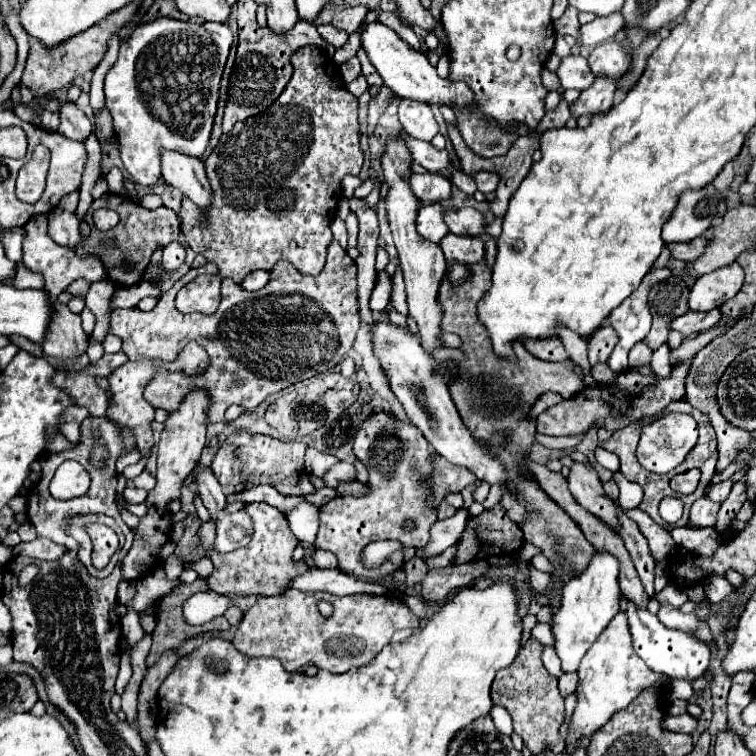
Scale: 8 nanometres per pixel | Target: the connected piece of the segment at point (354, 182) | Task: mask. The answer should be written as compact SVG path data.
M351 174L345 175L341 182L341 188L345 192L345 196L351 196L361 182L362 180L358 176L352 176Z

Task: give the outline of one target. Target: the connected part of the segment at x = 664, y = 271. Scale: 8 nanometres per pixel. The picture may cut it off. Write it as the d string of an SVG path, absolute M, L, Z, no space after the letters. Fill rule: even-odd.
M667 267L650 271L639 284L639 288L605 320L605 324L611 324L619 334L619 344L615 346L609 358L609 366L615 374L629 370L627 366L629 350L649 334L651 314L647 308L647 296L654 285L670 276L670 272L671 269Z

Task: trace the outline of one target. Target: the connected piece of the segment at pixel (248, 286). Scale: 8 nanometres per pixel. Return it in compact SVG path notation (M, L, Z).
M257 270L241 282L241 288L243 290L259 290L261 286L265 286L265 282L269 282L269 272L267 270Z

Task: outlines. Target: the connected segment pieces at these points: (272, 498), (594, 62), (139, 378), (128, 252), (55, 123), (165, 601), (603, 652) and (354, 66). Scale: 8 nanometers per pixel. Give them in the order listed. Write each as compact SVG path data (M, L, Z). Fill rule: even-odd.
M255 486L243 494L231 494L227 496L227 503L233 501L242 501L242 502L267 502L271 506L277 506L279 510L283 508L293 508L293 504L299 504L303 502L301 496L279 496L279 492L273 488L273 486Z
M609 40L591 52L589 68L595 76L611 78L619 86L621 78L631 68L631 56L625 52L625 48L617 40Z
M137 360L137 362L125 362L125 366L119 366L117 370L113 370L107 376L109 382L109 408L107 408L107 416L113 418L115 422L125 422L125 426L133 426L133 432L137 436L137 450L141 454L141 458L149 458L153 452L153 430L151 430L151 422L155 418L155 410L153 406L149 406L149 402L145 402L143 398L143 390L145 390L145 382L149 382L149 378L159 370L157 362L153 360Z
M105 194L99 200L93 200L91 208L85 214L85 222L91 226L91 234L87 238L87 242L83 246L77 246L77 254L85 254L87 250L101 254L103 262L105 262L105 270L107 270L107 278L115 284L115 286L135 286L137 282L141 282L141 274L145 272L145 266L151 260L151 254L157 250L159 244L169 244L173 240L177 240L179 234L179 222L173 210L161 206L157 210L147 210L139 204L135 204L133 200L129 200L127 196L119 196L119 194ZM99 208L109 208L109 210L117 210L119 214L119 224L107 232L101 232L95 228L91 214Z
M45 110L40 113L40 118L40 125L42 128L45 128L45 130L55 132L55 130L59 128L59 114L57 114L57 112L49 112L49 110Z
M197 578L193 584L181 584L171 594L163 596L157 602L157 628L153 632L153 646L147 656L147 666L157 662L157 658L171 648L179 648L187 638L201 632L219 632L229 630L229 622L223 616L213 618L203 626L191 626L183 618L183 602L197 592L207 592L207 580Z
M621 612L617 614L617 618L613 618L613 622L603 630L597 642L583 656L577 674L579 674L579 684L575 688L577 706L569 722L565 754L573 754L583 738L591 738L601 726L609 722L609 718L615 712L627 708L643 690L653 688L659 682L665 684L669 680L665 674L657 674L651 668L647 668L647 664L637 654L633 654L629 626L625 622L625 614Z
M353 56L351 60L347 60L347 62L341 66L341 76L343 76L345 84L353 82L353 80L357 78L357 74L359 74L359 72L361 72L361 66L359 66L359 60L357 60L357 56Z

